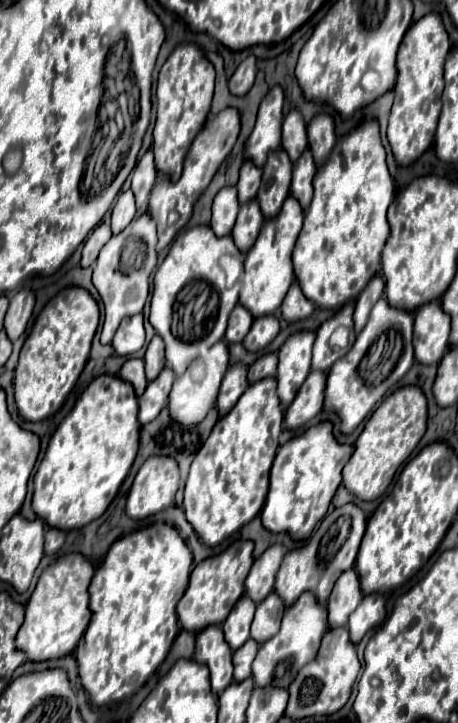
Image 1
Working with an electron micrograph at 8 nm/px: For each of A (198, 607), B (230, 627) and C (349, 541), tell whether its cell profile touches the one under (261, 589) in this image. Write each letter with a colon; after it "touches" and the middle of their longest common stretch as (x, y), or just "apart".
A: touches (246, 576)
B: touches (250, 598)
C: touches (278, 569)

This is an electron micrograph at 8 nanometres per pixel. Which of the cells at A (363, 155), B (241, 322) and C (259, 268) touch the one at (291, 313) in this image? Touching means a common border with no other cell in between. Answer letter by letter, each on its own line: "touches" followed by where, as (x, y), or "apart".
A: touches (304, 293)
B: apart
C: touches (285, 294)

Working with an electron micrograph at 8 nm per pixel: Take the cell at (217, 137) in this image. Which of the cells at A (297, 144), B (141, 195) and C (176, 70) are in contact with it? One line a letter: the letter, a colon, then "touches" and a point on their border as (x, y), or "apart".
A: apart
B: touches (149, 191)
C: touches (184, 157)

